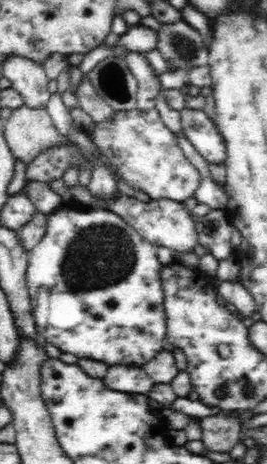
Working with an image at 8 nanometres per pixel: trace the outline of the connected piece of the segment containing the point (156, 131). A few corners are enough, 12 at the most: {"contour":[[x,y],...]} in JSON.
{"contour":[[114,111],[93,139],[44,149],[29,181],[111,163],[152,200],[200,185],[160,114]]}

